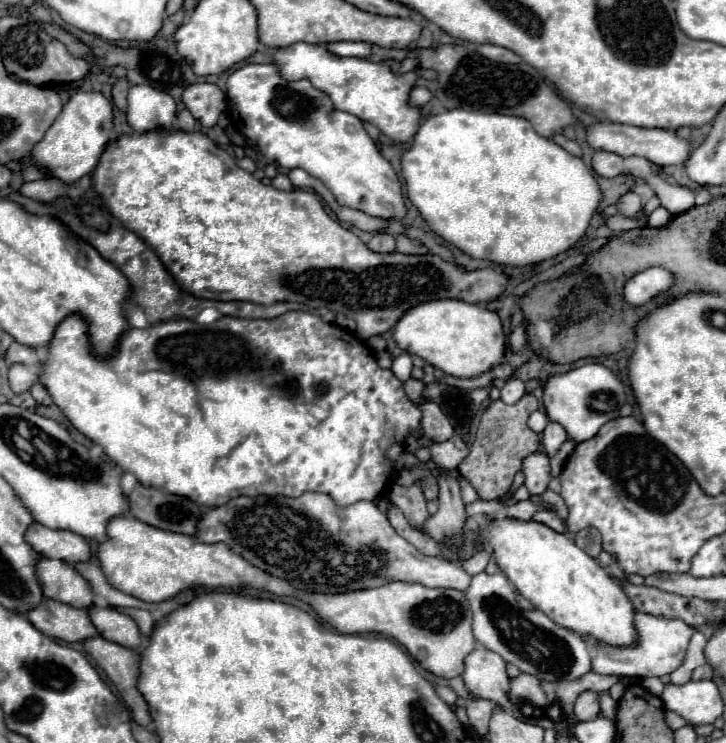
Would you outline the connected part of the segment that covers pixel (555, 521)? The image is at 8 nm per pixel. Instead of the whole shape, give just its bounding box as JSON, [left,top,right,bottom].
[532,510,566,532]

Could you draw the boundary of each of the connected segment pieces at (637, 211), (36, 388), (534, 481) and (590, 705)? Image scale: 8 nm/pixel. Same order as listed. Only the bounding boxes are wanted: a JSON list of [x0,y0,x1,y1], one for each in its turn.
[[618,192,642,218],[30,384,52,404],[522,452,550,496],[574,692,600,722]]

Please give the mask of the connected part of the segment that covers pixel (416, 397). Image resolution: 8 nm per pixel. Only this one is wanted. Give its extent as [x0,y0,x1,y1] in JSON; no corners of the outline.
[404,378,424,404]

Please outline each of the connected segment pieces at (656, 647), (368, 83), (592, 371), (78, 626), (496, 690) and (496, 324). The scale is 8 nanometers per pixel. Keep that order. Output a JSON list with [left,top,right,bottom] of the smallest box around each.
[[584,612,694,678],[274,43,424,144],[544,364,626,442],[26,598,96,642],[462,646,510,710],[394,300,506,378]]

